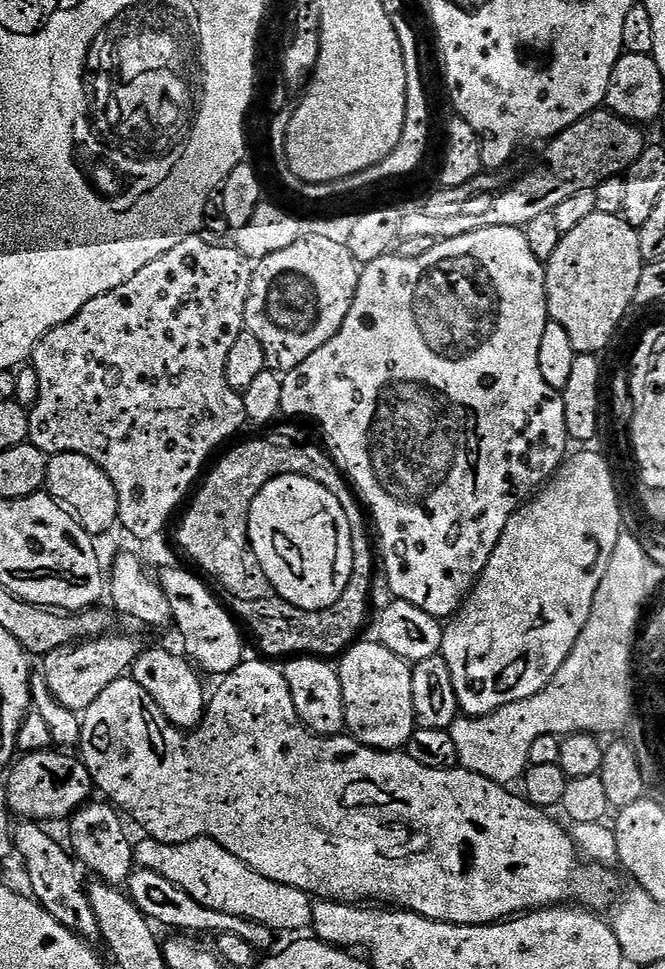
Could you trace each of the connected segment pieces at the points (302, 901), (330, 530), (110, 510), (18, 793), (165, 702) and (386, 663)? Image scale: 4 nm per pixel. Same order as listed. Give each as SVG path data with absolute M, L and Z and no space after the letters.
M200 837L182 844L166 844L151 838L144 838L144 841L141 843L139 841L135 845L133 857L141 869L152 870L172 881L177 887L184 889L190 897L212 911L247 918L262 926L269 924L274 930L302 930L304 928L306 930L312 925L313 901L308 893L258 874L248 864L242 863L239 856L230 854L220 843L208 837Z
M305 476L274 478L258 498L254 498L248 519L248 537L258 562L262 562L262 570L266 570L266 578L270 578L272 591L279 599L309 612L334 606L334 602L342 598L342 590L346 590L354 570L352 531L346 510L326 486Z
M63 452L49 459L46 492L53 500L63 504L93 538L100 538L103 532L117 527L120 507L114 482L110 482L107 474L82 454Z
M64 750L21 755L11 765L8 774L6 782L8 811L21 821L47 822L46 820L64 819L67 821L93 799L94 785L90 770L79 755L69 754Z
M145 647L134 662L130 676L138 682L138 686L142 686L142 690L146 690L146 694L150 694L150 698L154 698L158 710L162 710L162 714L175 728L195 730L204 720L206 692L204 696L201 673L194 667L193 661L177 652Z
M357 642L343 653L338 660L338 671L342 682L344 699L344 723L352 739L359 740L367 748L378 748L382 752L403 749L418 727L414 710L414 690L412 689L412 668L407 660L398 658L385 644Z

